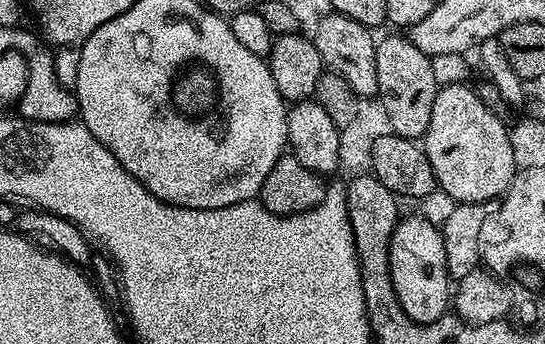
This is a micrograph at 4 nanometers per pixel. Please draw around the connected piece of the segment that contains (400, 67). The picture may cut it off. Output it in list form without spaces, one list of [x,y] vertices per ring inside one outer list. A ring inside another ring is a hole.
[[[405,35],[386,36],[375,43],[376,50],[376,82],[378,83],[377,99],[387,112],[389,121],[392,122],[394,135],[400,138],[408,138],[415,142],[421,141],[428,130],[428,122],[432,122],[432,102],[436,102],[436,94],[439,84],[436,82],[436,74],[432,74],[432,59],[419,50]]]

